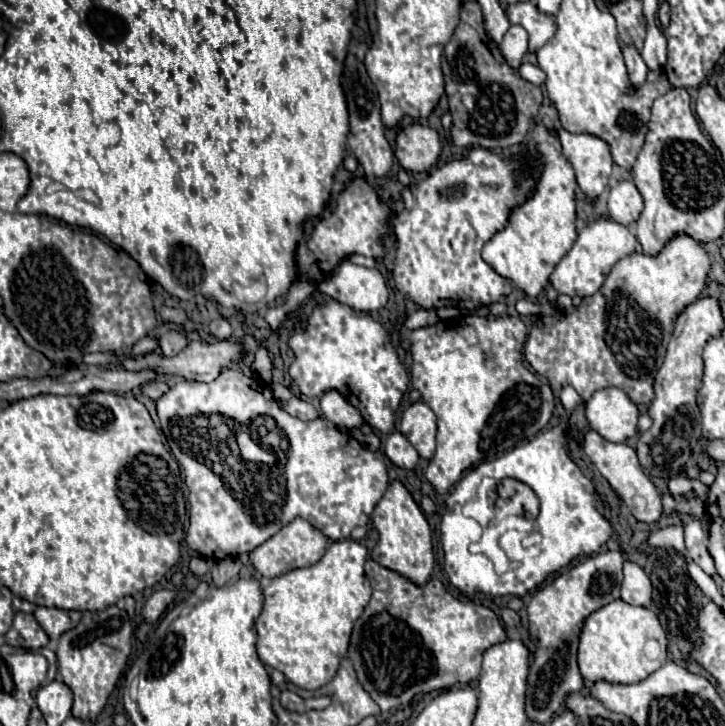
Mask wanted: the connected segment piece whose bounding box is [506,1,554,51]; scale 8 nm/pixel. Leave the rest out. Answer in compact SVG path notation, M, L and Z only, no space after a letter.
M532 1L506 7L510 23L522 25L530 35L530 51L538 51L554 35L554 17L538 11Z

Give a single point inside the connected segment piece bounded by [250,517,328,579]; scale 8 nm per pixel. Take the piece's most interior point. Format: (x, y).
(297, 545)

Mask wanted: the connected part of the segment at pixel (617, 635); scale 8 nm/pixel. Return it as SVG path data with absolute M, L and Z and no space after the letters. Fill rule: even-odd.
M622 599L598 609L586 619L578 647L578 667L586 681L632 685L654 673L668 657L668 639L651 608L634 607ZM648 639L656 643L648 643Z

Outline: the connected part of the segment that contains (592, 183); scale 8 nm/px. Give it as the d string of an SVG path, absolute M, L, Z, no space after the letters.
M558 131L562 153L568 157L576 171L576 181L584 195L594 203L610 187L612 157L608 145L590 135L574 135L568 131Z

